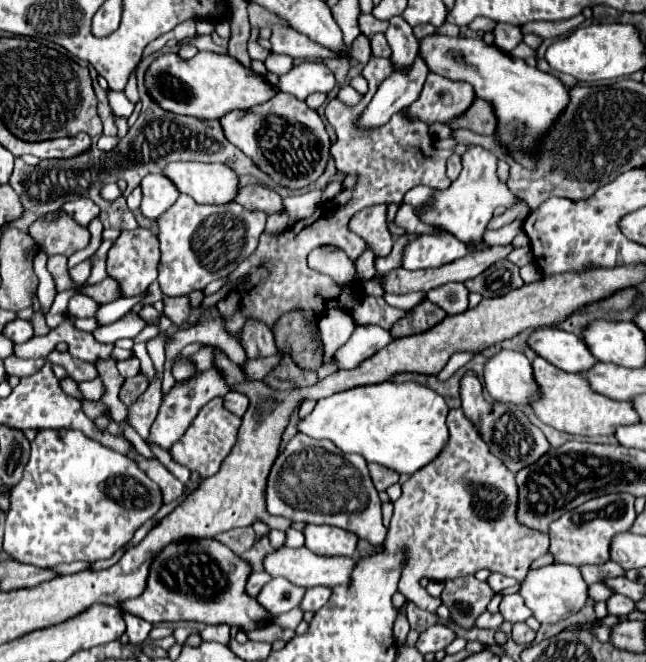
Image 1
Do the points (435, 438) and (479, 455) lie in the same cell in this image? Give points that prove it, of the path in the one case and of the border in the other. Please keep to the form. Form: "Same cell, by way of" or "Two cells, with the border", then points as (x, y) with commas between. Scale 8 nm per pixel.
Two cells, with the border (410, 477), (417, 470), (436, 460), (437, 456), (440, 456), (441, 452), (447, 447), (449, 431), (446, 419), (450, 409)

